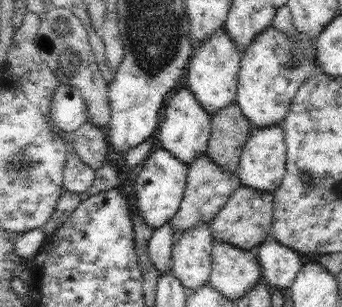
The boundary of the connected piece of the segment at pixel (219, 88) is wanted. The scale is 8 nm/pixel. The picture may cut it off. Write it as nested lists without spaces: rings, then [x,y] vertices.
[[[225,27],[218,29],[201,43],[195,43],[193,51],[183,85],[188,86],[202,108],[212,114],[236,100],[243,51],[236,46]]]

